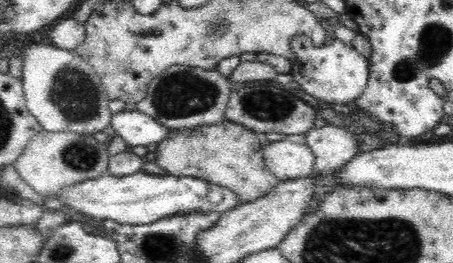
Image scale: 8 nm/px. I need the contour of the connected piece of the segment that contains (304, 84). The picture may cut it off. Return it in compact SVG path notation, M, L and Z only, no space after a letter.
M298 34L292 40L292 52L297 56L292 66L293 85L326 105L354 104L362 96L369 82L369 63L352 43L334 39L330 44L317 47L310 36Z

